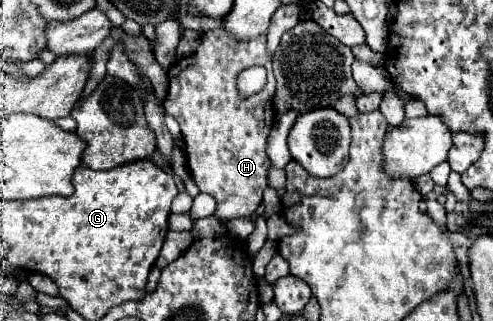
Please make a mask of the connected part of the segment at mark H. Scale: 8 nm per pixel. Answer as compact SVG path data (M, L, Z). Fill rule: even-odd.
M209 30L203 34L197 52L179 58L169 68L167 76L169 90L163 108L181 126L191 178L201 192L215 198L215 218L219 222L251 218L267 186L271 162L265 154L265 144L275 126L275 78L267 38L255 38L255 42L227 42L219 30ZM249 66L263 66L267 70L267 84L257 96L245 100L237 92L235 78Z

